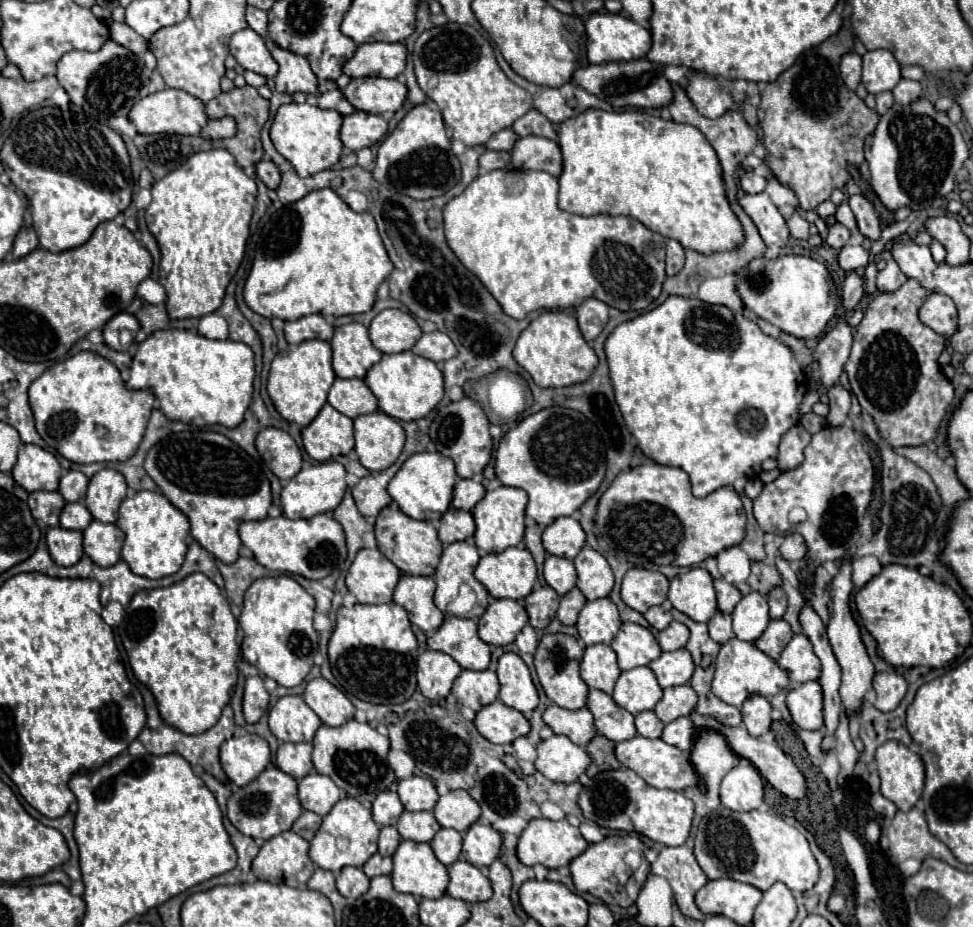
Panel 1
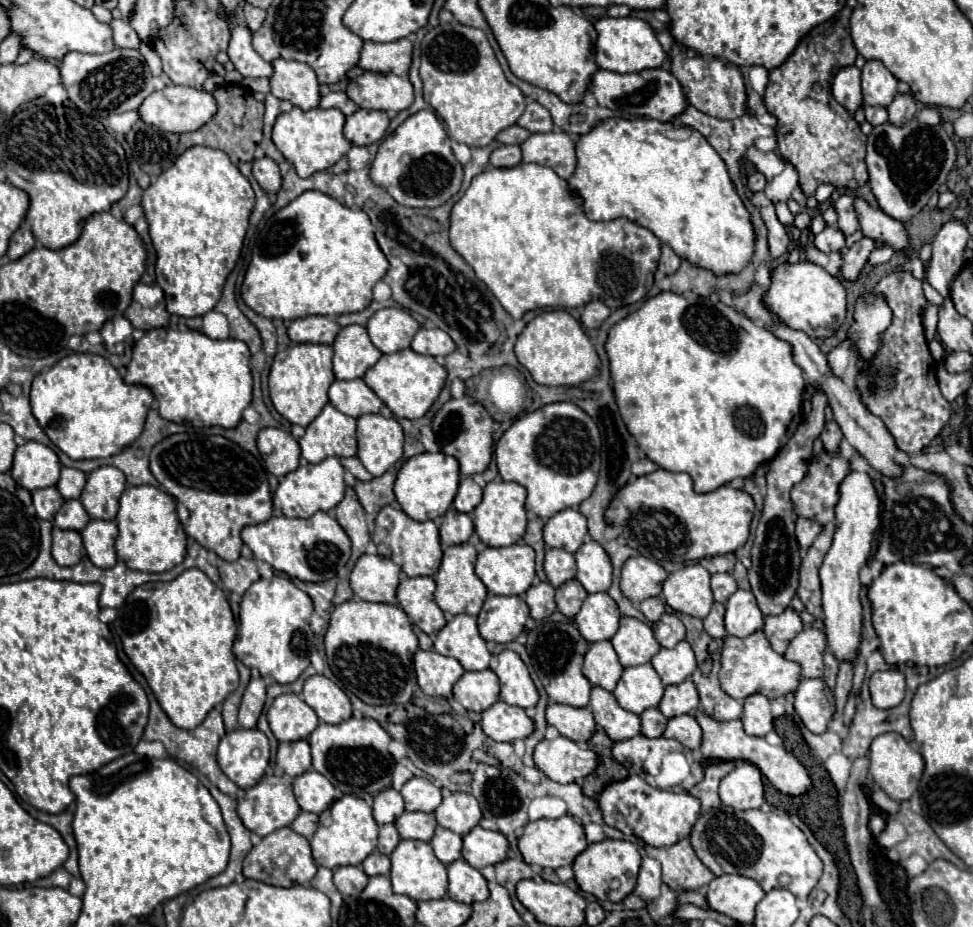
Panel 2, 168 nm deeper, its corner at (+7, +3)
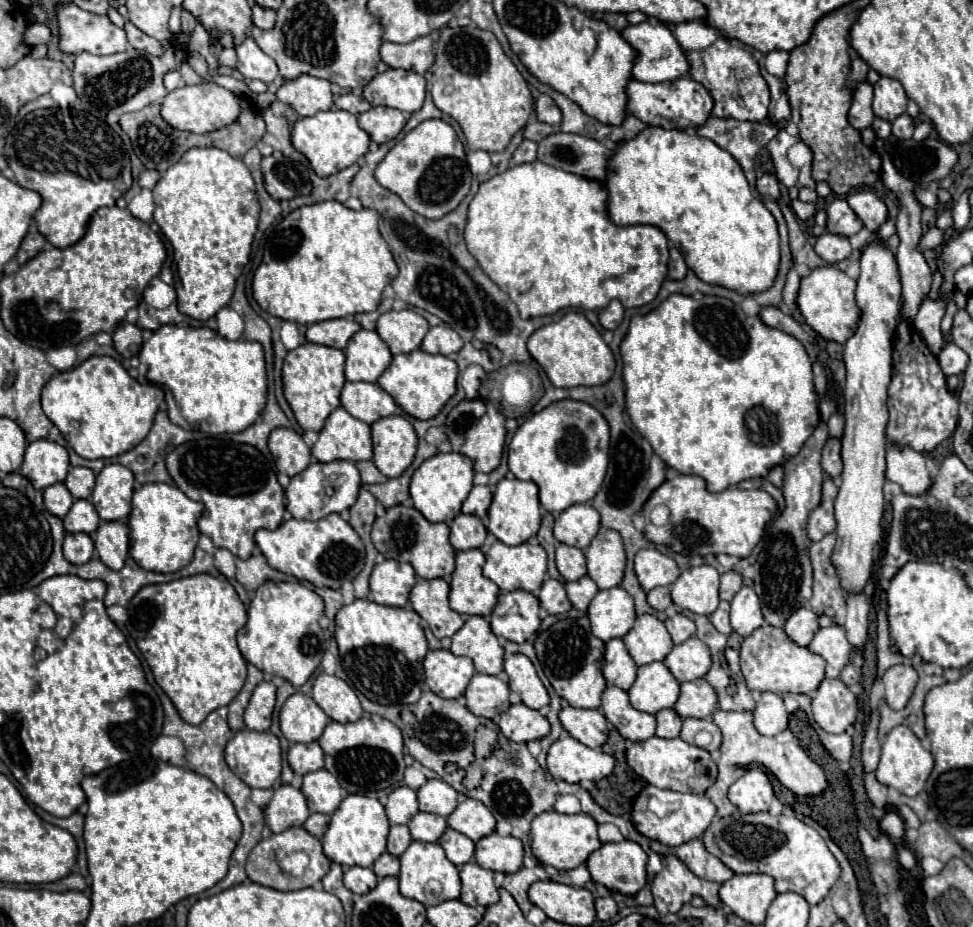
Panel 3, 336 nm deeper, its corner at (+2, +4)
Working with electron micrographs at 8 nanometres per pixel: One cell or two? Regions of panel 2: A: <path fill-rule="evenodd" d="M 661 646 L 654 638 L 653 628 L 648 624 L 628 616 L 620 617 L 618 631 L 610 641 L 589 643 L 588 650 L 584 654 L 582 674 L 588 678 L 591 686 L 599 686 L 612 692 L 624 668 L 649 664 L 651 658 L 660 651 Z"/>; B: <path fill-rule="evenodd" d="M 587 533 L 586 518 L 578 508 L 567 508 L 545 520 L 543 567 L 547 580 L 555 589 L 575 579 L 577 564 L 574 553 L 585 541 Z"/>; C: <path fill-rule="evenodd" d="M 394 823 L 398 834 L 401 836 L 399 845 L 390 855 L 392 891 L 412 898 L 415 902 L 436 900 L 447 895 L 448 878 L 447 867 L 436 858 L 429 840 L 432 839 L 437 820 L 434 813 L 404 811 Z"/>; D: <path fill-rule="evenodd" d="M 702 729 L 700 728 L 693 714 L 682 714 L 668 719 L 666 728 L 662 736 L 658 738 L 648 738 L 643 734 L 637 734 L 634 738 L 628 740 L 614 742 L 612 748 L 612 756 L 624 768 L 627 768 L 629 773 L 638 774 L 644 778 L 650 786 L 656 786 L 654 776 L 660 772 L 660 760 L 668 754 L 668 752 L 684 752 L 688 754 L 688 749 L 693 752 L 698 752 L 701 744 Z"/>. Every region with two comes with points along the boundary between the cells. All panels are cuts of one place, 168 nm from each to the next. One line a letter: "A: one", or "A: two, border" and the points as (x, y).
A: two, border (610, 641), (617, 655), (623, 668)
B: two, border (546, 548), (561, 547), (573, 553)
C: two, border (401, 839), (421, 839), (428, 842)
D: two, border (663, 734), (665, 737), (679, 741), (687, 749)

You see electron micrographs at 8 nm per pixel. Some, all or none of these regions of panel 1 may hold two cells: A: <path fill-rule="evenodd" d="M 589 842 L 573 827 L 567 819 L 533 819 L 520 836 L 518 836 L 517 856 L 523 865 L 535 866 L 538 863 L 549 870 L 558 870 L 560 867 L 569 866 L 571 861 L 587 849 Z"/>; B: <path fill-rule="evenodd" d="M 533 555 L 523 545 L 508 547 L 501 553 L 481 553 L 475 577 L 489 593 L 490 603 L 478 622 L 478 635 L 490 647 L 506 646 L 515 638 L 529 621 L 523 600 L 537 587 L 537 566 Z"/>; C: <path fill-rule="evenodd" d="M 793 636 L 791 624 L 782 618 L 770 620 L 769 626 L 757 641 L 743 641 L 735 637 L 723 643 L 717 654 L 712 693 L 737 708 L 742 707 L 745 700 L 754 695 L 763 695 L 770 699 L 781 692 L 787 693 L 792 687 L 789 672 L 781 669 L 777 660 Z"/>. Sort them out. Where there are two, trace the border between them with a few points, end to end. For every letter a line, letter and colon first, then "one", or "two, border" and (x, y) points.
A: one
B: two, border (491, 597), (505, 597), (522, 601)
C: two, border (754, 641), (758, 648), (776, 660)

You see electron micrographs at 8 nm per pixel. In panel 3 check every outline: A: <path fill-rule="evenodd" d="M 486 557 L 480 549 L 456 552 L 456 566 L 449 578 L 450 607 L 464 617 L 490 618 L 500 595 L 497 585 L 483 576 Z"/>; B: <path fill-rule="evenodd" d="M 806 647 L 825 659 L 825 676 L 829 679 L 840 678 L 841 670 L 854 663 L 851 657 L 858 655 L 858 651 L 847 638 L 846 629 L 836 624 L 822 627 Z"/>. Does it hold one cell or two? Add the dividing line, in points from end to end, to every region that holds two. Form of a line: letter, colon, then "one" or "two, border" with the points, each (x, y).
A: one
B: one

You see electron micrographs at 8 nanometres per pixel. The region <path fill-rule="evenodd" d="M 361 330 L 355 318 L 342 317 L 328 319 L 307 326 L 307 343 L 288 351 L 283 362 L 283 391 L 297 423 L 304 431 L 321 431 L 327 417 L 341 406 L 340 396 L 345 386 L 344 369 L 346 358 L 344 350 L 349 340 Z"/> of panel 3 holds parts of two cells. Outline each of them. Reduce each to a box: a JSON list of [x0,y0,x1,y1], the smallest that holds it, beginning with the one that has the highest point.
[[305,317,361,351],[283,342,345,431]]

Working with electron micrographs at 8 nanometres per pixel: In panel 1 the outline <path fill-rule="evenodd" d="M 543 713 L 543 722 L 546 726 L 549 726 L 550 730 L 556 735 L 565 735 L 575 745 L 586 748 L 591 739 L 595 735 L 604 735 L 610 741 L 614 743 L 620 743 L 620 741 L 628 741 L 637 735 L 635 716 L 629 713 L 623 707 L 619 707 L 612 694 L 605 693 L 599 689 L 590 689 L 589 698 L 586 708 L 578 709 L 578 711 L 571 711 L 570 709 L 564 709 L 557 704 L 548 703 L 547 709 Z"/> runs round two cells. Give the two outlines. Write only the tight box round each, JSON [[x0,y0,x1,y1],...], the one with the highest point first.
[[586,689,637,743],[543,703,597,748]]

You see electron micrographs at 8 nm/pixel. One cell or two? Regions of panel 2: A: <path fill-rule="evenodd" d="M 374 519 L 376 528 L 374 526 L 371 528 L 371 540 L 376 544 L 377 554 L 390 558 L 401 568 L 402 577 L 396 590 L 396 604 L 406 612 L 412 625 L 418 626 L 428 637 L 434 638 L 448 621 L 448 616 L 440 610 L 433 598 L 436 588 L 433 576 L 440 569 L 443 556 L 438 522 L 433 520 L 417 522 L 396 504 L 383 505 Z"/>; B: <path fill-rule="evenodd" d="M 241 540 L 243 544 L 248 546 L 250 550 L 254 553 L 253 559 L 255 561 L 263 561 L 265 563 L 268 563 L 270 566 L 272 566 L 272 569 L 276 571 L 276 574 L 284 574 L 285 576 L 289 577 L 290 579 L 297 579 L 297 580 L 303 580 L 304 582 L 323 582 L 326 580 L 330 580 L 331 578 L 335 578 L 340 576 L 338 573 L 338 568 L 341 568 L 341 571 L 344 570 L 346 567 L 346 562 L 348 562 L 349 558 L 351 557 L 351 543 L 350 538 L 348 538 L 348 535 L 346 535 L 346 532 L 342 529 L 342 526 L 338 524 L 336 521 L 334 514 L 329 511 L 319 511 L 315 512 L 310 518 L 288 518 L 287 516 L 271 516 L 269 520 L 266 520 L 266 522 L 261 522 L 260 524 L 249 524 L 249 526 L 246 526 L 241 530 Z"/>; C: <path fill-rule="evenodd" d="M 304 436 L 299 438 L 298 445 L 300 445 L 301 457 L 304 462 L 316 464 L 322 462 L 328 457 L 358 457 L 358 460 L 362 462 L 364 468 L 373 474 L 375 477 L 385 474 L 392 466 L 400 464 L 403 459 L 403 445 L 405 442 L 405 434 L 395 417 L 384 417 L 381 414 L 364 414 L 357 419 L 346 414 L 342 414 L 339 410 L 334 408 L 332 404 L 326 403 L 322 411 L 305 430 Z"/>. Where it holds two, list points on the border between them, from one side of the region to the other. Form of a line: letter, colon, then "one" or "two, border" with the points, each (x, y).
A: two, border (402, 576), (426, 575), (432, 577)
B: one
C: two, border (357, 419), (355, 437), (355, 455)

